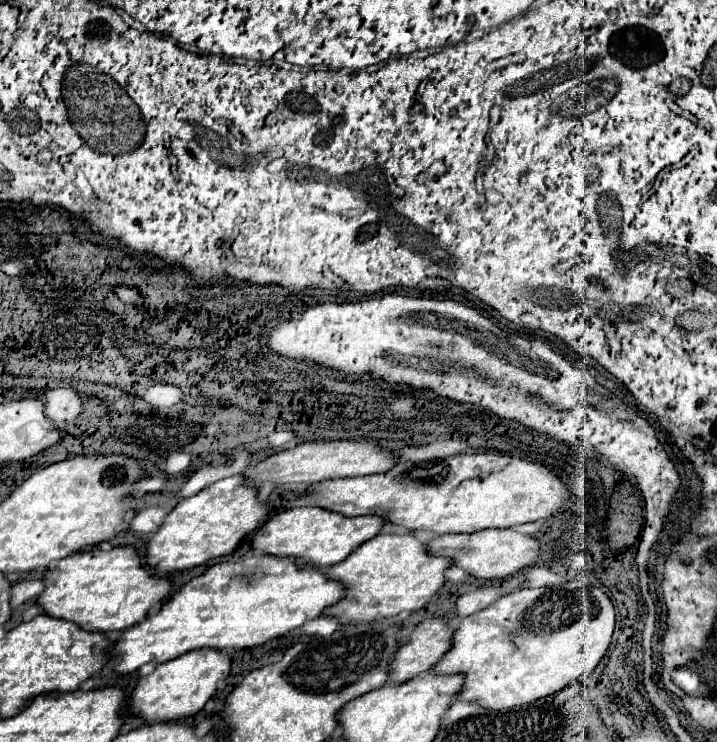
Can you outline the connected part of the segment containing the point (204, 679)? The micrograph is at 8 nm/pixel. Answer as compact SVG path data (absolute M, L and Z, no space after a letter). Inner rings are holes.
M193 649L179 659L161 663L153 673L137 683L129 701L131 711L147 721L177 721L195 715L215 695L217 683L229 675L231 665L233 659L217 649Z

